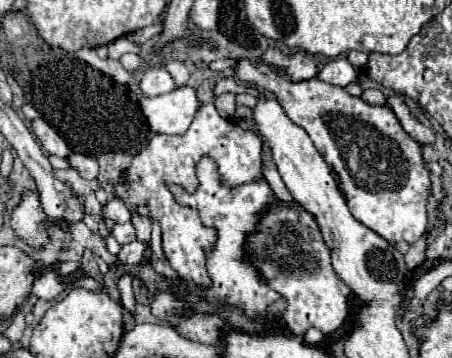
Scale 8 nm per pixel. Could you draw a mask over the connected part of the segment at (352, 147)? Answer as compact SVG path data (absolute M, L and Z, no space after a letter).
M237 58L233 70L235 70L235 78L241 80L243 84L249 86L255 84L261 90L271 92L281 104L281 108L285 110L285 114L289 116L289 120L301 126L309 134L319 154L323 154L325 162L339 176L339 188L347 198L347 206L361 224L365 224L367 228L383 236L389 244L399 244L399 242L413 244L425 234L427 220L429 220L427 202L431 198L431 176L429 170L425 168L421 146L415 140L411 140L405 134L405 130L401 130L401 124L391 108L371 106L363 98L351 96L345 88L321 82L319 78L305 80L305 82L289 82L281 74L269 70L267 64L261 64L251 58Z

